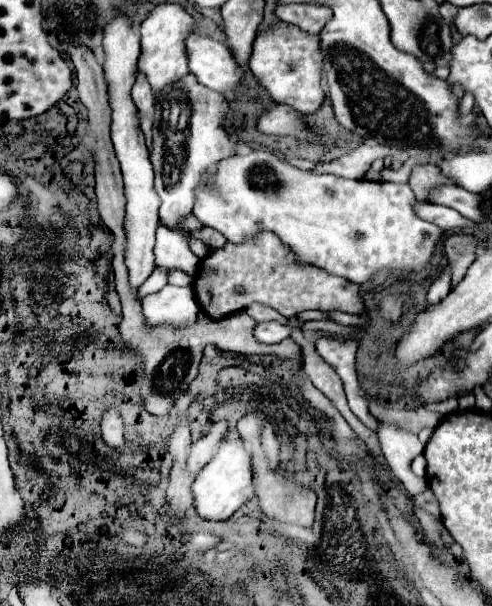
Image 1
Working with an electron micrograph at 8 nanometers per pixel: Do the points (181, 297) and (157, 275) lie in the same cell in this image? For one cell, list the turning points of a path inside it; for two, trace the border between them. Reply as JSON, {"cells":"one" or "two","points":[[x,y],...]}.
{"cells":"two","points":[[141,302],[150,294],[155,294],[156,292],[162,290],[162,288],[164,288],[164,286],[166,286],[166,284],[169,283]]}

